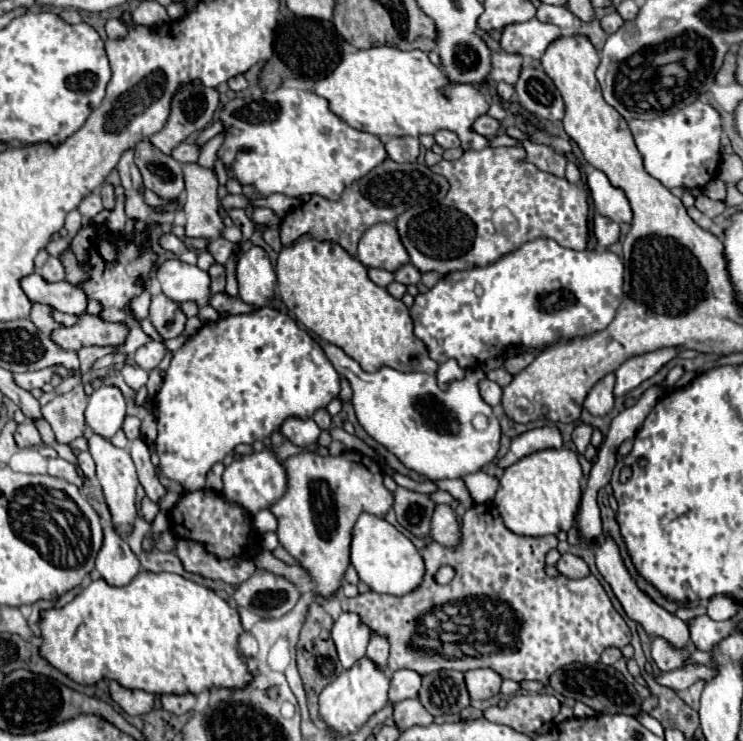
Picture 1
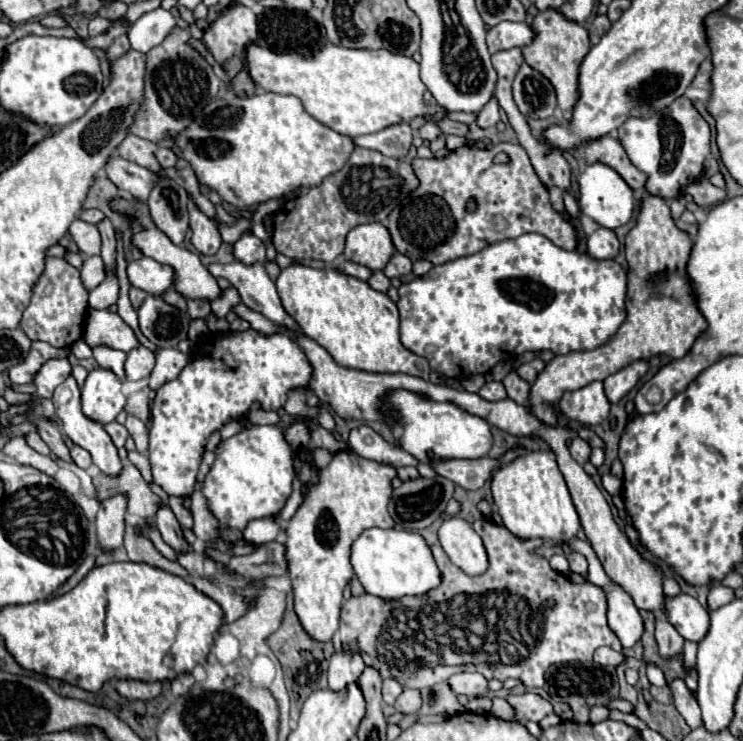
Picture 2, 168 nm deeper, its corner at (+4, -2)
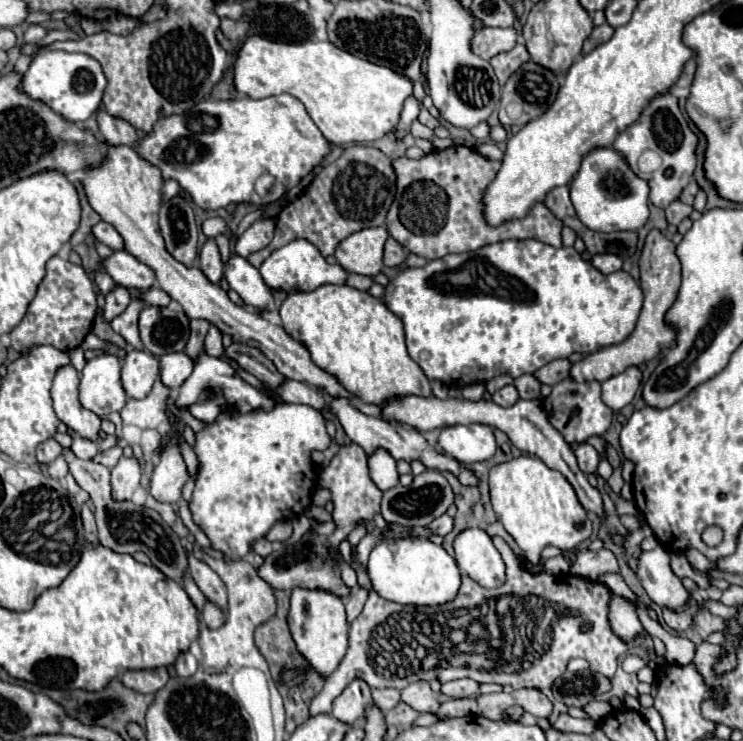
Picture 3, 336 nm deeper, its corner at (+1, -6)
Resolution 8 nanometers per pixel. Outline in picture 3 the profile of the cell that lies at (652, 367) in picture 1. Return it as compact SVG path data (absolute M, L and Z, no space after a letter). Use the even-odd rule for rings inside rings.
M630 366L618 376L608 378L606 382L602 382L602 402L612 410L624 408L626 404L632 402L640 386L640 380L642 380L642 372L636 366Z

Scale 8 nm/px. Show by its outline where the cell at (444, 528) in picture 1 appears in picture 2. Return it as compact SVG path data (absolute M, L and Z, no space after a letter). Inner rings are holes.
M447 518L439 528L439 544L449 560L465 574L477 576L487 570L487 554L481 538L475 534L469 522L463 518Z

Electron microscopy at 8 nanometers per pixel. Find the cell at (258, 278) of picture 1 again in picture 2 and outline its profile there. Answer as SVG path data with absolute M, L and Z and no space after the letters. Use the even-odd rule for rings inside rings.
M243 234L233 246L233 254L237 260L243 260L243 264L265 262L265 244L253 234Z

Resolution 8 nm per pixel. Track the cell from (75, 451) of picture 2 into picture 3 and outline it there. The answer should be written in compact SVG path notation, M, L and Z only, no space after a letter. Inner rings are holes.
M74 434L74 436L72 436L72 446L70 446L70 450L72 450L78 458L82 458L82 460L90 460L90 458L98 452L98 442L86 440L86 438Z

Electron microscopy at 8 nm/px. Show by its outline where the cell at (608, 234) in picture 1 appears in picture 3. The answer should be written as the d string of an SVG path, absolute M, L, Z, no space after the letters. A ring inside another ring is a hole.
M596 254L592 258L594 268L598 268L602 274L612 274L622 268L622 260L616 254Z

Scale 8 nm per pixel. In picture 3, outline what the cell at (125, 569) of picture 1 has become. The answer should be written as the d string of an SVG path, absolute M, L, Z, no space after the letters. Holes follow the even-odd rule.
M122 456L118 460L118 464L112 468L112 490L114 490L114 498L116 500L130 500L134 490L140 484L140 476L142 476L142 466L138 462L136 456Z

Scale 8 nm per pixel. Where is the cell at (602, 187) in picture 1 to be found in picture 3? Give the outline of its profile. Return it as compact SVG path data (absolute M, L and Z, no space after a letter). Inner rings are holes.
M594 148L580 164L578 174L570 182L570 200L582 224L596 232L638 230L648 220L648 192L646 180L636 176L626 160L614 148Z

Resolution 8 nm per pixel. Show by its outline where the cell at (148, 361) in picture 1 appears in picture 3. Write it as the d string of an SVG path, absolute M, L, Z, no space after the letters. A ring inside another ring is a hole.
M130 350L122 362L122 386L128 398L146 398L160 376L156 358L146 350Z

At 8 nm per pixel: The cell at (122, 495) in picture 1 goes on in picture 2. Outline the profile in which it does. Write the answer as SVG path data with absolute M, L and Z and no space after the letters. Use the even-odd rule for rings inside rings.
M69 376L63 384L59 384L59 386L55 388L53 404L55 404L57 418L59 418L61 424L63 424L63 432L73 440L73 444L85 448L85 450L91 454L93 464L95 464L103 474L107 474L107 476L119 476L121 470L123 470L123 462L121 462L121 458L119 458L119 454L117 454L117 448L115 448L115 444L111 442L111 438L109 438L109 434L105 432L105 428L103 428L101 424L89 420L89 418L81 412L81 400L79 400L79 396L81 396L81 392L79 392L79 386L77 386L77 382L75 382L73 376Z

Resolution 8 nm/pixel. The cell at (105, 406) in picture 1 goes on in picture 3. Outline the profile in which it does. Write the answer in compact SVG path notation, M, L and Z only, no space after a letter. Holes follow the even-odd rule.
M98 354L90 358L80 374L80 402L100 418L122 410L126 392L120 384L120 360L112 354Z

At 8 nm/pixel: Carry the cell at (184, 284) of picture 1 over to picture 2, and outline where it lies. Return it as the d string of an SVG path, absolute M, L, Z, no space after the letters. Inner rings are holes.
M141 258L127 264L127 276L129 282L147 294L163 296L163 292L171 290L175 286L175 270L167 264L159 264L151 258Z

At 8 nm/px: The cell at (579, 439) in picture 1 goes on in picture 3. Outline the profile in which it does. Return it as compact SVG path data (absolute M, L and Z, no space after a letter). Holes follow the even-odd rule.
M580 444L576 450L576 460L578 460L578 466L584 474L596 474L596 468L598 468L598 462L600 462L600 454L594 450L594 446L590 444Z

